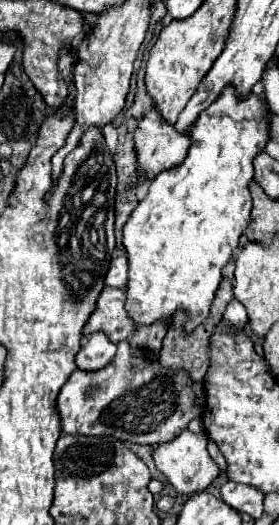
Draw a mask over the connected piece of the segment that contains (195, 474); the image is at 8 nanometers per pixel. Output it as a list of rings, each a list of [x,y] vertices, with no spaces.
[[[183,430],[175,440],[159,444],[153,450],[153,460],[157,470],[167,478],[167,482],[179,492],[179,494],[195,494],[203,492],[217,476],[219,476],[219,466],[211,460],[207,454],[207,438],[205,434],[193,434],[189,430]]]

